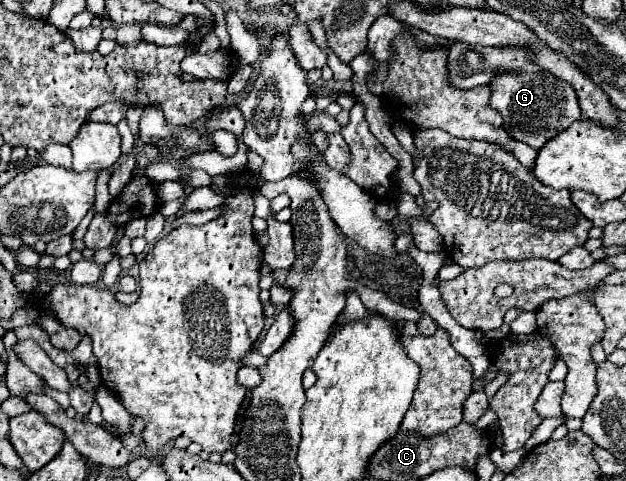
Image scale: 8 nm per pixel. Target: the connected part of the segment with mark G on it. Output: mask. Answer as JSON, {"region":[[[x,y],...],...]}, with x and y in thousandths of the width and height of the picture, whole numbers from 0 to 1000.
{"region":[[[802,152],[783,173],[783,222],[799,231],[805,268],[827,293],[863,310],[875,289],[888,285],[898,268],[907,268],[930,243],[923,202],[917,185],[885,156],[847,156],[847,152]]]}

